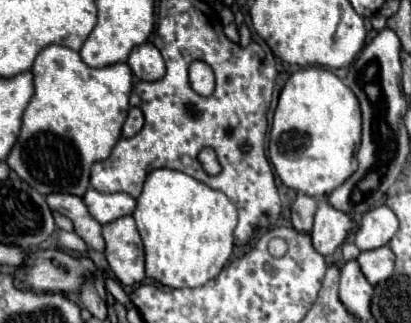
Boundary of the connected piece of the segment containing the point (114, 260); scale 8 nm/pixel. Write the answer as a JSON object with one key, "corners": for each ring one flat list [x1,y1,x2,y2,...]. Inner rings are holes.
{"corners":[[131,216,103,226,105,258,123,286,135,286,145,278,143,242]]}

